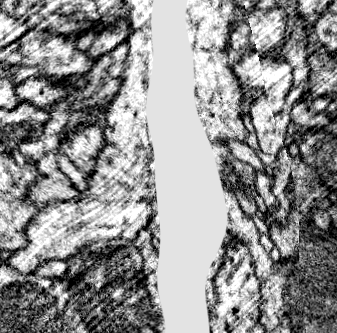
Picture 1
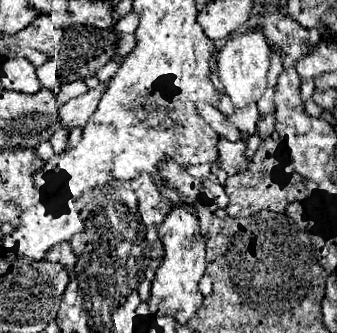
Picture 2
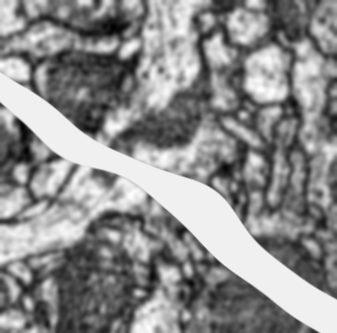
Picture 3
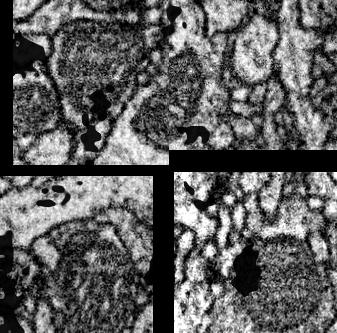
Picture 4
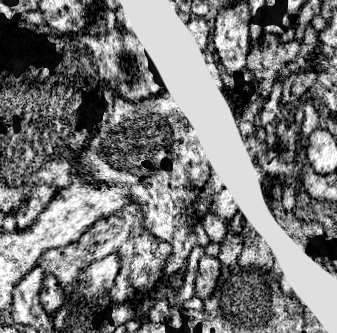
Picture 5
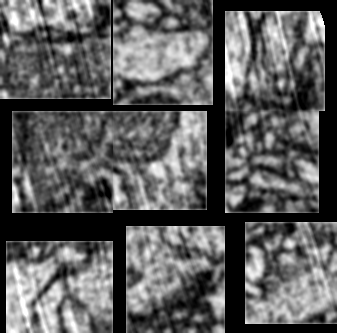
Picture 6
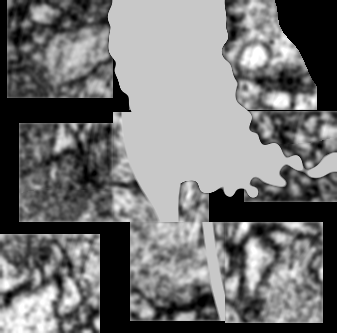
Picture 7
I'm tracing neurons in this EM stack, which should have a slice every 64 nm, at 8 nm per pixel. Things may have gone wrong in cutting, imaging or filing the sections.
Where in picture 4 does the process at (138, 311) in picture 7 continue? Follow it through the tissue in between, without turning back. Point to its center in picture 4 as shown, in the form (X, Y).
(44, 249)

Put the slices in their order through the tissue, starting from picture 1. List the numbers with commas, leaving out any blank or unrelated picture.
1, 2, 3, 4, 5, 6, 7

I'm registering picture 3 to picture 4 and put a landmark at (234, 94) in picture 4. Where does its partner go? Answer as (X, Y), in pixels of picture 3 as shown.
(251, 105)

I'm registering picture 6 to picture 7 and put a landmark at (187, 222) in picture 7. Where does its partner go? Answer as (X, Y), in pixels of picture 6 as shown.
(150, 250)

